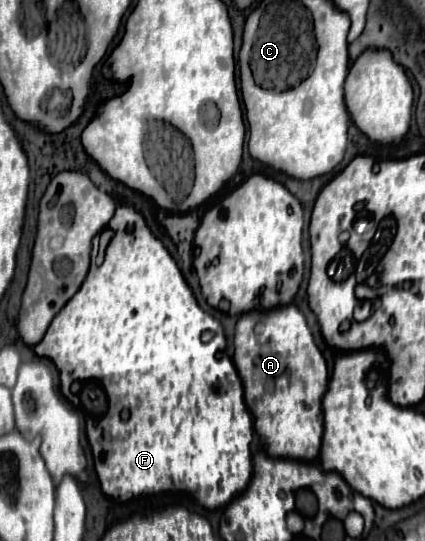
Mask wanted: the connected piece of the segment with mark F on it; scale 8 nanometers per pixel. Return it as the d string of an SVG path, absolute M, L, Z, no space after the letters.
M119 205L117 207L117 211L115 211L115 215L113 215L113 219L109 221L109 229L113 229L113 233L115 233L115 237L111 239L111 243L109 243L109 247L107 247L107 257L105 257L105 261L103 261L103 265L101 267L95 267L89 275L87 275L87 279L85 279L85 283L81 285L81 289L69 299L69 303L61 309L61 313L51 321L51 325L49 325L49 329L47 329L47 333L45 333L45 337L41 339L41 343L37 343L33 349L35 349L35 353L39 355L39 357L45 357L45 359L51 359L53 363L55 363L55 367L57 367L57 371L59 371L59 381L61 381L61 393L63 393L63 397L71 403L71 405L77 405L79 409L81 409L81 405L79 405L79 395L77 393L73 393L73 383L75 381L89 381L89 379L93 379L93 381L103 381L103 389L107 389L107 395L109 395L109 407L107 407L107 413L95 423L95 425L89 425L89 427L95 427L95 429L87 429L87 439L89 439L89 445L91 445L91 449L93 449L93 459L95 459L95 471L97 471L97 475L99 475L99 483L101 483L101 489L103 489L103 493L107 495L107 497L111 497L111 499L119 499L119 501L127 501L127 499L133 499L133 497L139 497L139 495L145 495L145 493L163 493L163 491L173 491L173 489L185 489L185 491L189 491L189 493L199 493L199 505L203 505L205 509L209 509L209 511L215 511L215 509L219 509L219 507L225 507L227 503L231 503L247 485L249 485L249 481L251 481L251 469L253 469L253 461L251 461L251 441L253 441L253 421L251 421L251 413L247 411L247 405L245 405L244 396L243 396L243 385L241 385L241 379L239 379L239 375L237 375L237 369L235 369L235 365L233 365L233 361L223 353L223 349L225 349L225 337L223 337L223 327L221 327L221 323L217 321L217 319L213 319L209 313L205 313L199 305L197 305L197 301L195 301L195 297L193 297L193 293L191 293L191 289L189 289L189 285L185 283L185 279L183 279L183 275L181 275L181 271L179 271L179 267L177 267L177 263L173 261L173 257L169 255L169 251L165 249L165 245L159 241L159 239L155 239L153 235L151 235L151 231L149 231L149 227L145 225L145 219L133 209L133 207L125 207L125 205Z

